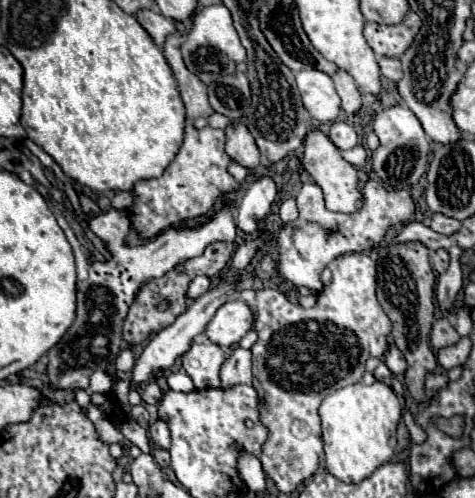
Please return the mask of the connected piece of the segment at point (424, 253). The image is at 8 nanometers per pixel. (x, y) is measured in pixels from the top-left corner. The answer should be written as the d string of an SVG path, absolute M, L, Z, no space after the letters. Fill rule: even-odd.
M406 242L398 246L384 244L378 248L378 280L376 296L382 310L392 320L392 334L398 350L408 362L406 388L412 398L422 404L428 400L424 380L428 372L436 370L436 356L430 348L430 328L434 322L434 270L428 260L428 248L420 242Z

